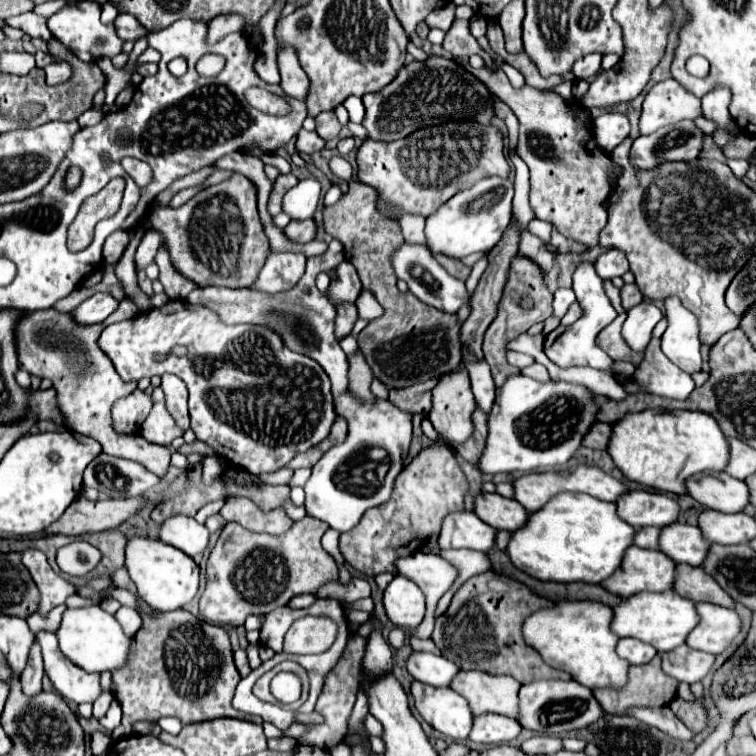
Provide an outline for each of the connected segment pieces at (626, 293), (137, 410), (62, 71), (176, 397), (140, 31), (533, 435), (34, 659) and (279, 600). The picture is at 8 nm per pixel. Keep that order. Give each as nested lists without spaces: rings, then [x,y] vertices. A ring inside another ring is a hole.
[[[626,284],[620,292],[622,292],[622,306],[624,306],[626,310],[638,306],[638,304],[644,300],[644,296],[642,296],[642,292],[638,290],[636,284]]]
[[[134,390],[112,406],[112,422],[118,434],[137,434],[152,408],[152,394]]]
[[[56,60],[56,62],[48,64],[44,68],[44,72],[46,72],[46,84],[64,84],[72,76],[72,68],[64,60]]]
[[[164,374],[160,388],[166,394],[166,408],[168,408],[168,412],[172,414],[176,424],[186,430],[190,426],[188,406],[186,406],[186,400],[188,400],[186,384],[182,384],[182,380],[178,376],[174,376],[174,374]]]
[[[118,14],[118,18],[116,18],[116,32],[118,32],[118,36],[122,40],[138,40],[140,36],[146,34],[142,24],[130,14]]]
[[[522,374],[510,376],[496,392],[494,410],[488,416],[490,434],[478,468],[488,474],[510,474],[540,472],[566,464],[598,420],[600,408],[596,394],[588,386],[554,378],[538,382]]]
[[[34,642],[32,650],[30,650],[30,658],[28,658],[28,666],[20,676],[20,684],[22,684],[22,692],[26,696],[36,696],[42,690],[42,656],[40,656],[40,646]]]
[[[304,516],[302,520],[294,522],[292,528],[290,528],[288,532],[278,534],[278,536],[250,532],[250,530],[242,528],[240,524],[228,522],[228,524],[222,528],[222,534],[220,534],[220,538],[218,538],[218,542],[216,542],[216,546],[214,546],[210,558],[208,558],[208,568],[206,568],[206,590],[204,590],[204,594],[202,594],[202,598],[200,598],[199,601],[200,615],[204,617],[208,623],[213,625],[242,626],[244,620],[246,620],[246,616],[250,616],[250,614],[268,614],[268,612],[272,612],[272,610],[276,610],[276,608],[280,608],[280,606],[286,606],[286,604],[290,602],[290,598],[296,596],[296,594],[314,594],[314,596],[316,596],[316,594],[318,594],[318,588],[322,588],[324,584],[328,584],[328,582],[338,582],[338,566],[336,566],[334,558],[332,558],[332,556],[322,548],[322,544],[320,544],[320,538],[322,538],[322,534],[324,534],[326,530],[328,530],[328,524],[326,524],[326,522],[316,520],[316,518],[310,518],[310,516]]]

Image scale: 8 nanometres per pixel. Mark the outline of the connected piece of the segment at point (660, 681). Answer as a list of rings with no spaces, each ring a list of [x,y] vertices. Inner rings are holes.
[[[660,654],[654,656],[654,660],[650,660],[648,664],[642,666],[632,666],[630,668],[630,680],[626,684],[626,688],[622,690],[612,690],[612,688],[602,688],[602,690],[594,690],[594,698],[598,700],[598,704],[604,708],[606,714],[614,714],[614,716],[622,716],[626,714],[630,708],[646,708],[646,706],[666,706],[670,704],[670,700],[676,698],[676,688],[678,682],[670,676],[666,676],[662,672],[662,660]]]

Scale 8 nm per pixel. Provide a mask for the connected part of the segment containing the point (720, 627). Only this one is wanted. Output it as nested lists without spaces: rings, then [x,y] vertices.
[[[698,602],[698,614],[700,624],[690,632],[686,640],[690,648],[710,654],[722,654],[742,630],[742,620],[734,610]]]

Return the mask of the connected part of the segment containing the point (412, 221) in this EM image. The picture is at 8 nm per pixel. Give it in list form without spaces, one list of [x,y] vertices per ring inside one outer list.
[[[404,214],[404,216],[400,216],[398,224],[400,224],[402,234],[408,244],[426,244],[426,234],[424,234],[426,218],[414,216],[414,214]]]

